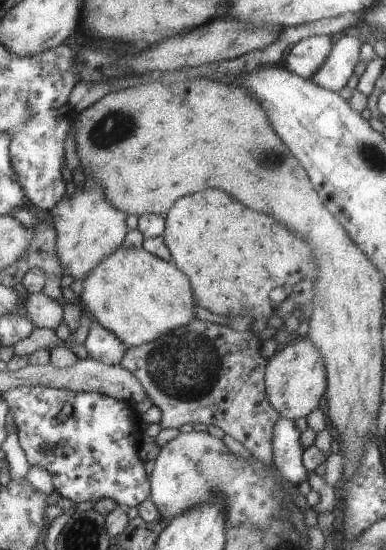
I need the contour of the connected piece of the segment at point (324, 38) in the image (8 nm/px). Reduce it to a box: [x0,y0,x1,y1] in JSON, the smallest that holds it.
[285,34,332,79]

